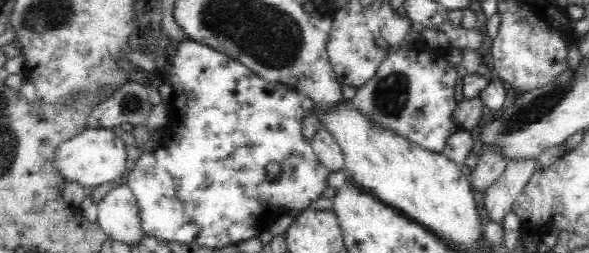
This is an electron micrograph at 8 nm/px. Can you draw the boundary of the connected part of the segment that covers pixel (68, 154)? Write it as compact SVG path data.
M85 128L55 148L56 156L50 163L51 169L57 171L66 183L79 183L83 188L93 189L121 176L127 160L125 147L125 143L115 136L112 129Z

